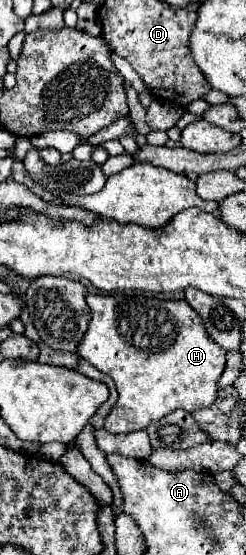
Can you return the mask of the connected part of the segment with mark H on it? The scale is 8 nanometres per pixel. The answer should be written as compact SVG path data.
M89 294L87 304L91 310L91 324L83 342L79 344L77 354L103 374L111 376L119 392L117 404L105 418L105 430L113 434L145 430L153 420L159 420L177 408L193 412L209 406L217 398L217 382L225 368L225 350L207 336L201 318L185 300L135 296L127 298L125 308L125 296Z

